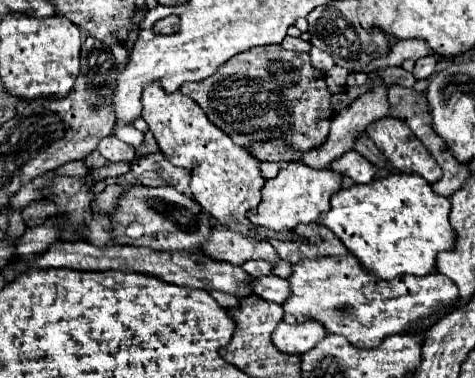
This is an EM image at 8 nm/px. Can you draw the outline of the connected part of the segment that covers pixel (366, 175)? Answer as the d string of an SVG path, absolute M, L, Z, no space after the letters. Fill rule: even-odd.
M349 150L341 158L331 162L331 170L341 172L343 176L349 176L357 184L369 184L375 178L375 164L371 164L367 158L363 158L359 152Z

